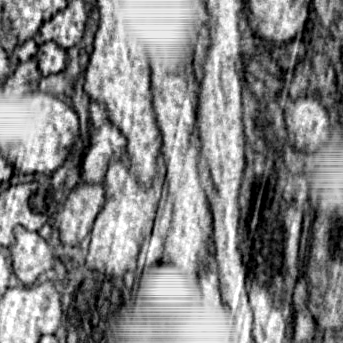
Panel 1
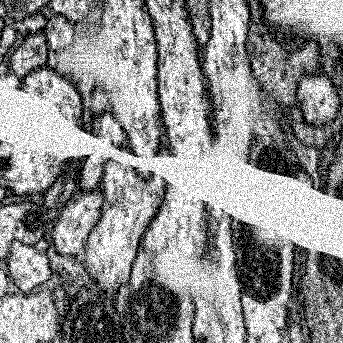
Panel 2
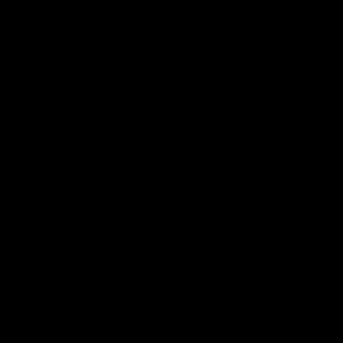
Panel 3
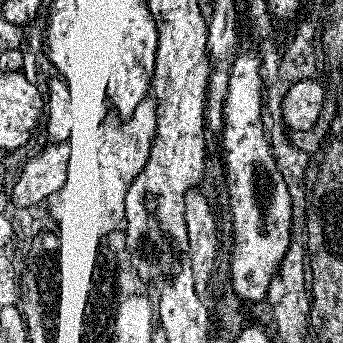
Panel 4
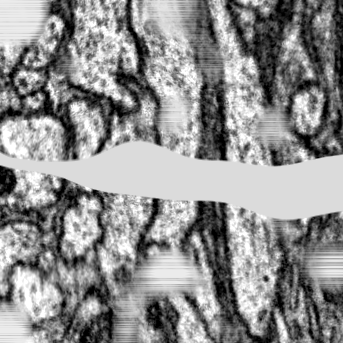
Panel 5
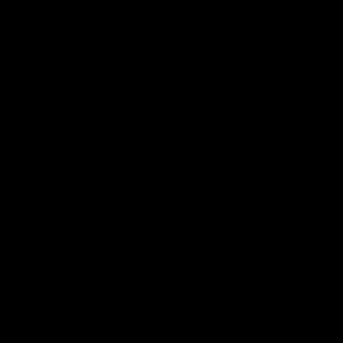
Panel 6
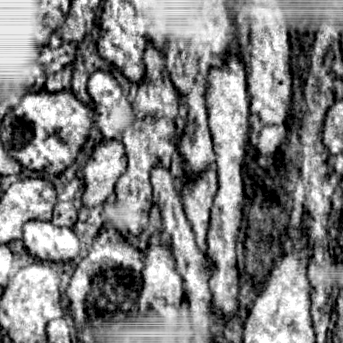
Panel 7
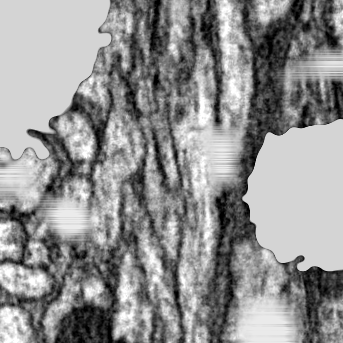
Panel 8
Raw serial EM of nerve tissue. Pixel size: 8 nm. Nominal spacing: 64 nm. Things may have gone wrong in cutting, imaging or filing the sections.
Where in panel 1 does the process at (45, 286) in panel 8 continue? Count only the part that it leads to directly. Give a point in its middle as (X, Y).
(30, 256)

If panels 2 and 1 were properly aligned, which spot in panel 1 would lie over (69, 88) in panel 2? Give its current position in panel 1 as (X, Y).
(62, 108)

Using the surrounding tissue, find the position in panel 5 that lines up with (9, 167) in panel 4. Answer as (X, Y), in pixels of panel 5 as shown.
(45, 227)

